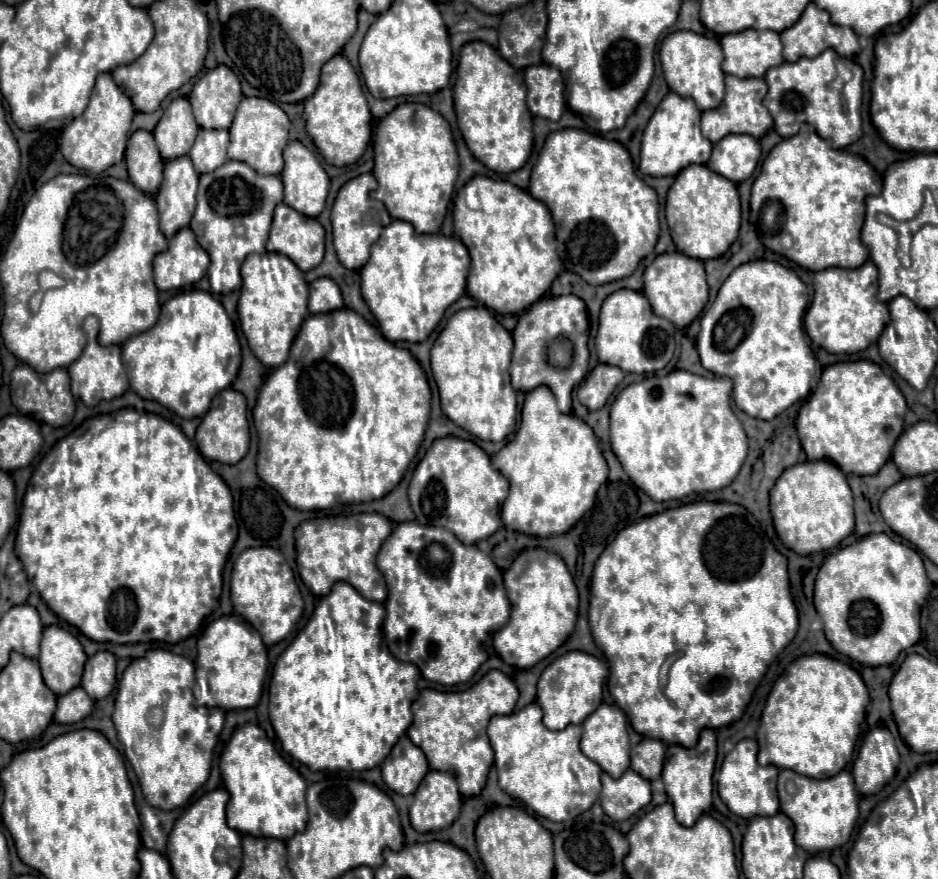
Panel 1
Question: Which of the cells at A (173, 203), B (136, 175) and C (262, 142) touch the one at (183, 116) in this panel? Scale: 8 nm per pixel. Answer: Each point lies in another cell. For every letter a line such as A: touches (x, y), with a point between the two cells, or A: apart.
A: touches (176, 157)
B: touches (157, 146)
C: apart

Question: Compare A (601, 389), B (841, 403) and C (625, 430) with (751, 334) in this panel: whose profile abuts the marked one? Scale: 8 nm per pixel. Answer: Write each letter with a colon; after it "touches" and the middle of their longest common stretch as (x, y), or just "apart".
A: apart
B: touches (816, 386)
C: touches (732, 386)

